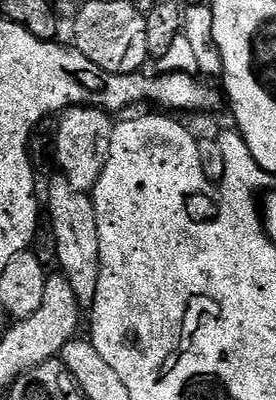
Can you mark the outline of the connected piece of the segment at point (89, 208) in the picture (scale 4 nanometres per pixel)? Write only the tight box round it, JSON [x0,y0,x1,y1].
[44,174,100,305]

